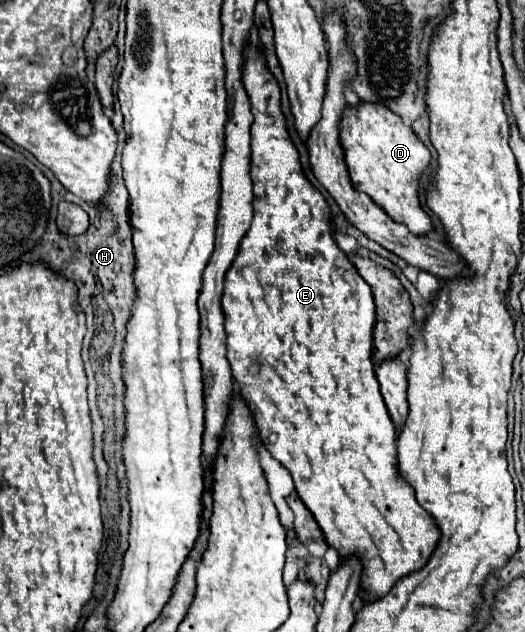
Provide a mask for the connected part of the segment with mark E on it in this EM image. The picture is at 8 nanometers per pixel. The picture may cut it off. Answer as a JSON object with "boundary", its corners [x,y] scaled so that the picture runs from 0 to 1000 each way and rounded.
{"boundary":[[[474,73],[467,79],[467,104],[463,104],[463,133],[467,142],[474,149],[478,158],[478,177],[486,184],[482,199],[478,199],[478,218],[482,218],[482,291],[493,291],[490,301],[490,326],[486,326],[486,339],[482,339],[482,351],[478,361],[470,364],[470,370],[463,373],[459,386],[455,386],[455,399],[451,408],[444,415],[444,421],[436,424],[432,437],[429,437],[429,465],[425,465],[425,494],[429,494],[429,525],[432,525],[432,570],[440,576],[444,585],[444,598],[455,608],[455,617],[463,623],[463,630],[470,633],[474,646],[482,649],[482,661],[493,680],[493,693],[501,699],[501,706],[516,715],[516,722],[550,744],[558,763],[562,763],[562,775],[570,782],[570,788],[577,791],[577,797],[589,804],[589,810],[596,813],[596,820],[604,823],[619,854],[627,864],[634,864],[646,877],[646,886],[661,886],[665,880],[676,880],[680,886],[688,886],[691,892],[691,905],[688,905],[688,940],[684,946],[691,953],[710,953],[730,946],[752,924],[752,918],[802,902],[817,880],[825,877],[832,854],[840,848],[836,832],[829,829],[825,816],[806,807],[798,801],[798,794],[790,791],[790,778],[787,772],[764,756],[760,744],[756,744],[756,680],[749,665],[741,661],[741,652],[733,646],[730,627],[722,620],[722,604],[714,598],[714,576],[707,570],[707,557],[710,557],[710,513],[714,513],[714,478],[710,478],[710,465],[707,456],[699,453],[699,446],[680,434],[676,421],[669,418],[669,411],[661,408],[661,402],[653,396],[646,396],[646,389],[634,383],[630,370],[634,370],[634,354],[630,354],[630,339],[627,339],[627,326],[619,320],[619,313],[611,310],[611,304],[604,297],[592,294],[592,288],[581,282],[573,259],[570,259],[570,244],[547,212],[547,199],[543,199],[543,184],[535,177],[535,146],[528,136],[528,127],[520,123],[520,117],[509,111],[505,104],[505,92],[497,85],[493,76]]]}

